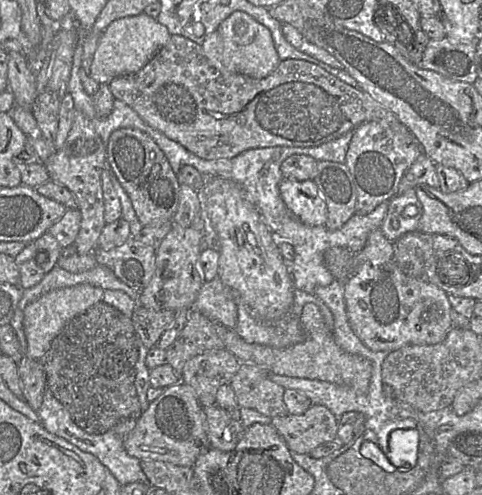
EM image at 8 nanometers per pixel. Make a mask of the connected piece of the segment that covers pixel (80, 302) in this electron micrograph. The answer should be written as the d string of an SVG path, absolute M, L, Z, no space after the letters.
M79 284L50 291L28 304L24 310L23 319L23 328L27 339L26 356L33 360L41 359L49 350L51 342L67 323L102 301L104 291L102 288L90 284Z

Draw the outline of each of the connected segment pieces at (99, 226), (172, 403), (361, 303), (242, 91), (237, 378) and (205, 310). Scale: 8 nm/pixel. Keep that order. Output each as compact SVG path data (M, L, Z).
M76 110L68 137L59 149L56 149L45 162L50 180L68 188L77 202L82 220L73 249L78 255L85 255L98 248L100 235L106 225L104 219L104 198L102 190L102 172L107 167L106 147L95 131L91 120Z
M183 381L164 389L138 417L135 428L125 437L126 452L139 460L168 462L177 466L192 467L207 448L203 406L193 388Z
M376 229L355 255L355 273L344 283L344 298L350 327L372 351L393 352L406 345L434 345L452 328L448 294L424 280L405 274L397 265L394 245Z
M172 35L168 43L161 48L141 70L134 74L122 75L115 78L109 83L109 88L116 99L123 101L125 104L133 108L149 126L160 131L169 139L178 142L188 151L205 160L234 158L242 152L250 149L274 146L318 146L325 142L334 140L350 131L354 131L359 125L370 121L387 122L388 125L399 125L399 123L401 123L392 112L382 107L360 87L353 87L343 82L318 65L305 60L281 60L278 67L267 77L262 79L255 79L239 73L222 72L208 62L201 44L195 43L181 35Z
M242 364L238 372L231 379L229 386L233 389L235 399L240 408L256 410L272 419L275 417L288 415L283 399L285 389L270 380L269 373L259 366Z
M219 277L203 283L192 309L229 329L237 322L236 298Z

